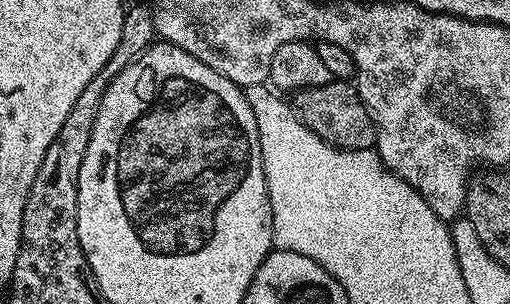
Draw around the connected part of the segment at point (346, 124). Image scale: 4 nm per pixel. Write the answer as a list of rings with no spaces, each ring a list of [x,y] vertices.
[[[331,80],[328,85],[303,87],[293,94],[292,106],[302,123],[334,147],[344,151],[366,151],[376,145],[375,123],[360,100],[357,87],[349,80]]]

